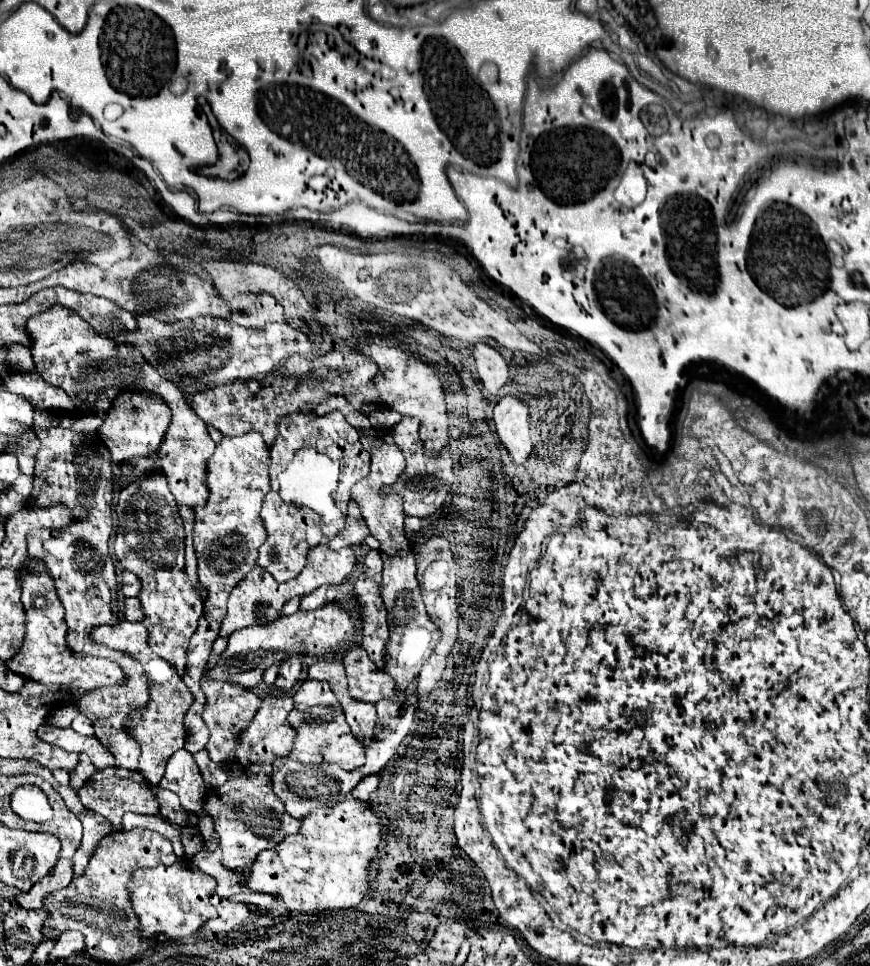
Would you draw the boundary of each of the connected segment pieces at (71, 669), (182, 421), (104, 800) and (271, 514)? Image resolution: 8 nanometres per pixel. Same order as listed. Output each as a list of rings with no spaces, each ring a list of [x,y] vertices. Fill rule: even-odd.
[[[29,558],[31,566],[39,570],[39,574],[29,574],[23,578],[23,594],[21,602],[25,608],[25,638],[19,652],[7,662],[7,668],[25,680],[35,680],[45,684],[53,694],[61,698],[79,700],[87,692],[101,690],[105,686],[119,686],[125,680],[125,674],[121,666],[115,660],[101,658],[101,656],[85,656],[69,650],[65,642],[67,624],[63,620],[63,604],[59,602],[55,594],[55,586],[51,582],[49,570],[43,566],[43,562],[35,562]]]
[[[175,386],[169,388],[169,394],[171,396],[167,398],[167,402],[169,402],[169,408],[173,412],[173,420],[169,424],[169,430],[165,434],[163,444],[159,446],[157,464],[165,470],[169,490],[175,496],[177,504],[197,508],[197,506],[203,506],[207,502],[207,498],[209,498],[205,468],[207,468],[207,458],[215,450],[215,442],[211,440],[211,436],[207,432],[207,424],[189,408],[189,404],[185,406],[187,412],[175,414]]]
[[[111,766],[107,770],[97,770],[83,784],[83,788],[77,790],[77,796],[87,810],[93,810],[93,812],[107,816],[113,822],[113,828],[117,830],[117,828],[121,828],[121,816],[123,816],[123,812],[129,810],[131,802],[137,802],[138,814],[151,816],[159,813],[159,804],[155,798],[151,798],[151,792],[153,792],[153,788],[147,784],[143,774],[139,774],[137,770],[131,772],[131,770]]]
[[[271,490],[265,496],[261,518],[267,528],[267,540],[259,548],[257,566],[267,570],[277,582],[287,582],[287,580],[295,578],[305,566],[307,550],[311,546],[315,546],[315,542],[319,542],[319,544],[329,542],[345,526],[345,518],[339,518],[339,522],[335,522],[335,530],[331,530],[331,534],[327,534],[327,538],[311,538],[311,534],[307,534],[307,518],[311,518],[311,514],[307,514],[307,510],[291,510],[291,506],[283,506],[283,498],[279,498],[279,490]]]

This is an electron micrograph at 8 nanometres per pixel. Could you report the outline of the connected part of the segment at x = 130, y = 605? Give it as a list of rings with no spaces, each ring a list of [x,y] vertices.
[[[127,598],[125,600],[125,618],[131,622],[141,622],[143,620],[143,608],[139,598]]]

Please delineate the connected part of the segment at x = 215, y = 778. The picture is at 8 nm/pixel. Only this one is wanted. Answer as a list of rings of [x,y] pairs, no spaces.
[[[199,750],[193,754],[193,760],[195,764],[199,766],[199,772],[203,776],[203,782],[205,782],[205,788],[215,788],[215,786],[223,786],[229,778],[227,770],[223,770],[221,766],[215,766],[209,758],[209,752],[207,750]]]

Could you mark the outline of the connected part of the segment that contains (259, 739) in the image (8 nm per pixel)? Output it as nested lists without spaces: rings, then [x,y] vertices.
[[[269,696],[261,700],[261,706],[251,720],[251,726],[243,732],[243,742],[239,742],[239,750],[235,752],[237,762],[250,773],[271,774],[273,762],[279,758],[287,758],[293,748],[295,728],[287,722],[289,712],[293,710],[293,700],[289,696]]]

